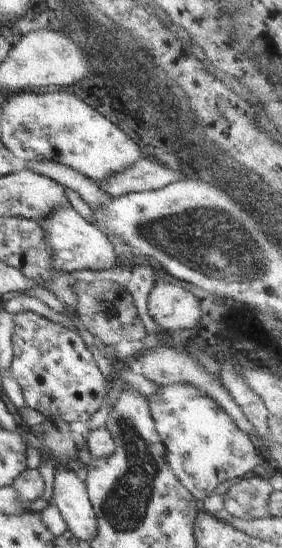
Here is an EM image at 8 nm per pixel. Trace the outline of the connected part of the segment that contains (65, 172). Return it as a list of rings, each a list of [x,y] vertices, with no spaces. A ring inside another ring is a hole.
[[[49,159],[27,161],[26,168],[62,184],[65,188],[71,188],[81,196],[93,212],[106,205],[110,198],[113,198],[93,179],[60,162]]]

